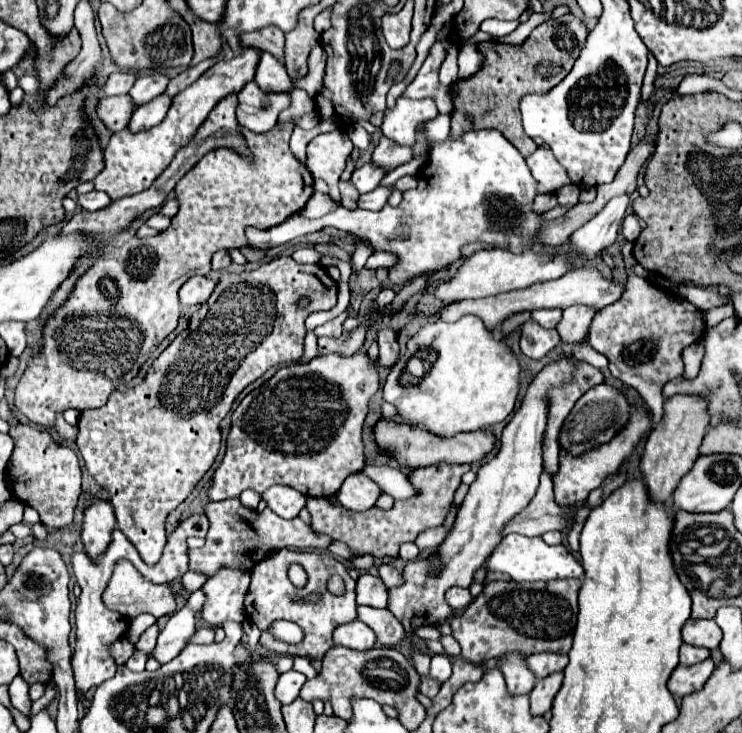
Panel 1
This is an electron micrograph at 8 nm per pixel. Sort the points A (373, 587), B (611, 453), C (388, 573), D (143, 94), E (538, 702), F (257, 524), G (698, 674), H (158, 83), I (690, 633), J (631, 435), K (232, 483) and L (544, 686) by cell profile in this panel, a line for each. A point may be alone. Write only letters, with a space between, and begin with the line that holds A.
A
B J
C
D H
E L
F
G
I
K

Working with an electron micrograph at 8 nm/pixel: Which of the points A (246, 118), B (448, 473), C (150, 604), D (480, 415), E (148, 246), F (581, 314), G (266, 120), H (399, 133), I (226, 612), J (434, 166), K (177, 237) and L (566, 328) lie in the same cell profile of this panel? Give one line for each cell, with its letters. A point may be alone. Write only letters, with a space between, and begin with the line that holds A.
A G
B
C
D
E K
F L
H
I
J

